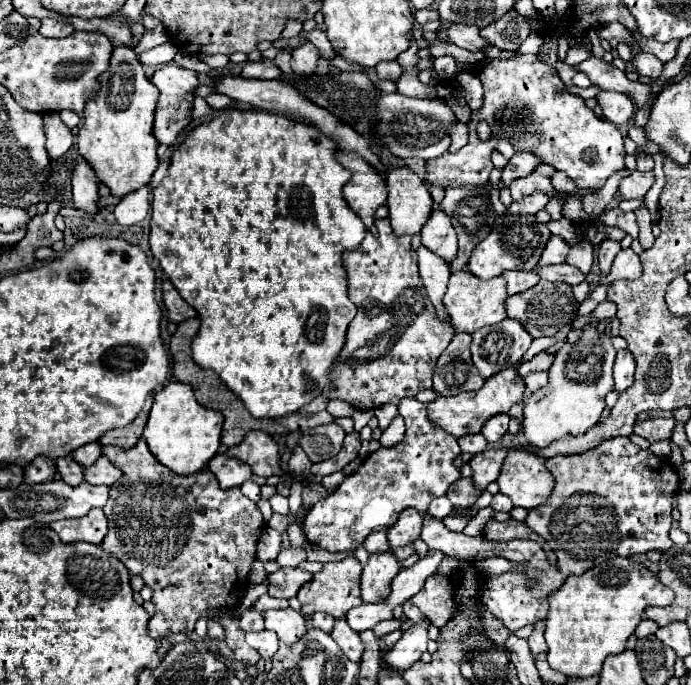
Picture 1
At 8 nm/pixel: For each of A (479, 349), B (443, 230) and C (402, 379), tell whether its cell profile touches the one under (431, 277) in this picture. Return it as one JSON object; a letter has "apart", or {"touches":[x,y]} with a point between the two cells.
{"A":"apart","B":{"touches":[436,254]},"C":{"touches":[427,293]}}

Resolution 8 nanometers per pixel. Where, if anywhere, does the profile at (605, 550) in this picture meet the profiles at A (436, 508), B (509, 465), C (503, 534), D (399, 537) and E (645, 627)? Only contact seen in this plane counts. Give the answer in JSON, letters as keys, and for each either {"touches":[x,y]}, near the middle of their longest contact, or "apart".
{"A":{"touches":[433,516]},"B":{"touches":[552,488]},"C":{"touches":[505,541]},"D":{"touches":[421,527]},"E":"apart"}

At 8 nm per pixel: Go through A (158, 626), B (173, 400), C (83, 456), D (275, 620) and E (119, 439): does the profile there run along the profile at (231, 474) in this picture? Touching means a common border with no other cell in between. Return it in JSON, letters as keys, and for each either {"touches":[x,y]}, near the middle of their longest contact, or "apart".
{"A":{"touches":[218,482]},"B":{"touches":[211,458]},"C":"apart","D":"apart","E":"apart"}

